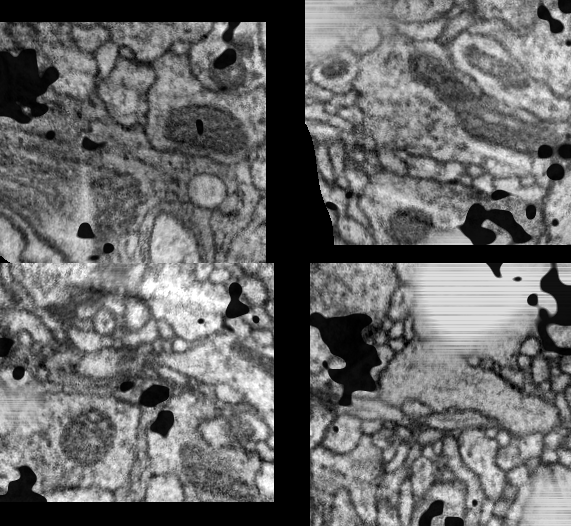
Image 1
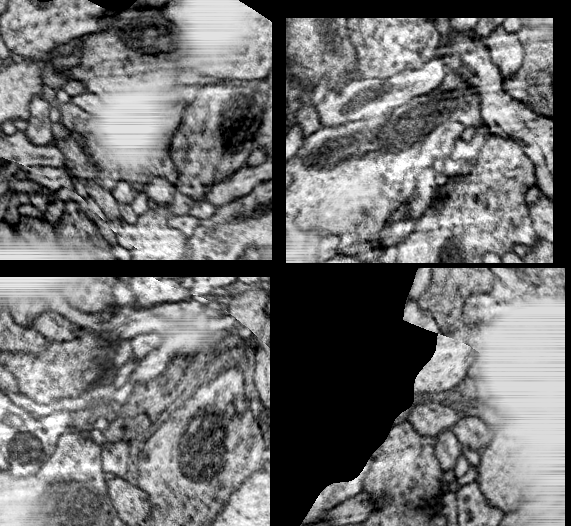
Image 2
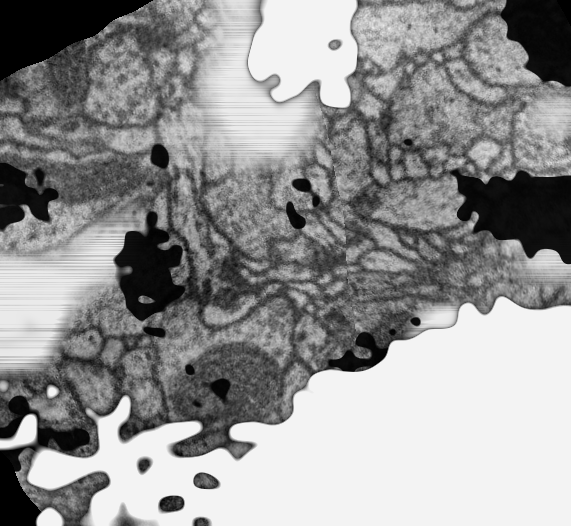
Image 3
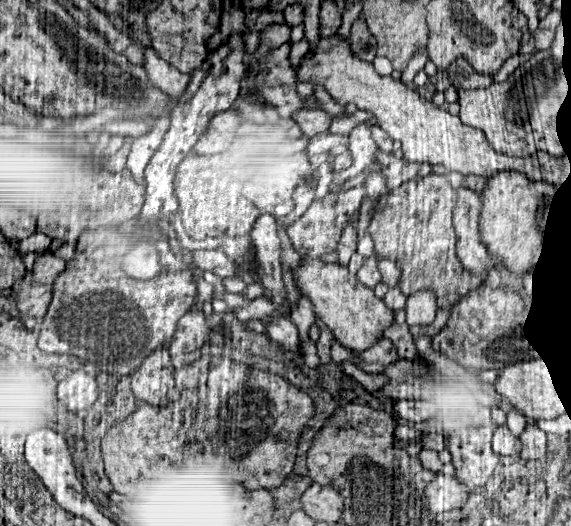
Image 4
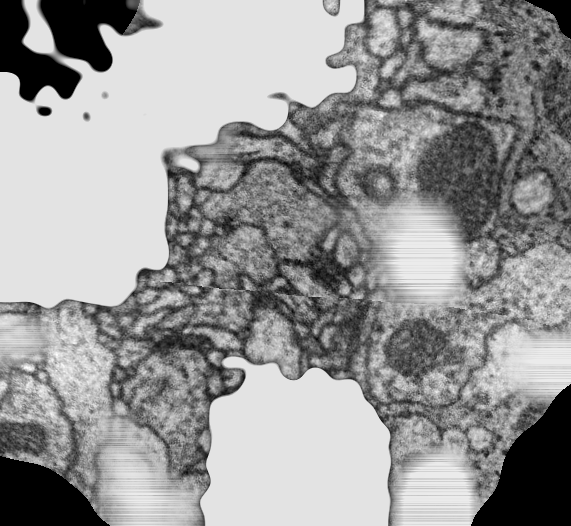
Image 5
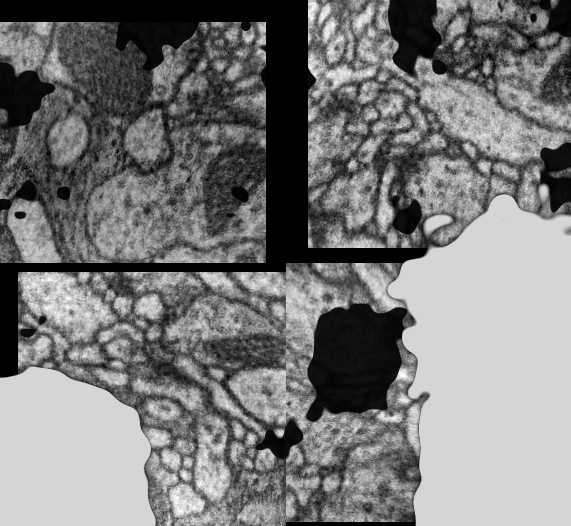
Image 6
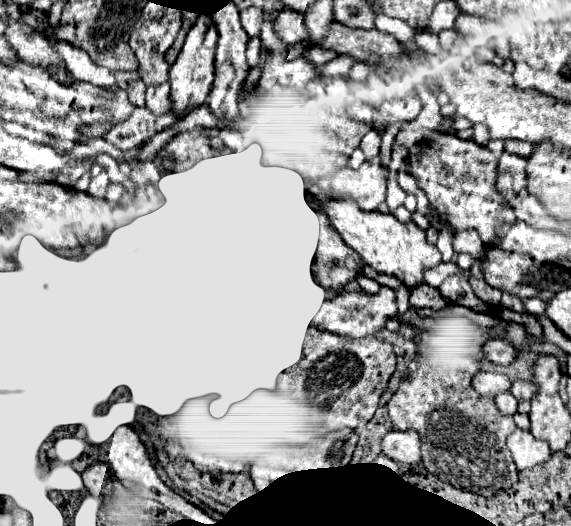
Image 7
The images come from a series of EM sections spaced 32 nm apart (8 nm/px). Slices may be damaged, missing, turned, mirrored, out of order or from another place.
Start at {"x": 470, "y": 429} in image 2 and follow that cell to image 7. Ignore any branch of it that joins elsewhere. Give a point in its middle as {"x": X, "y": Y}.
{"x": 291, "y": 26}

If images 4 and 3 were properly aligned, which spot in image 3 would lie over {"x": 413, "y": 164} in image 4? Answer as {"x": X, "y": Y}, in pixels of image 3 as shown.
{"x": 395, "y": 71}

